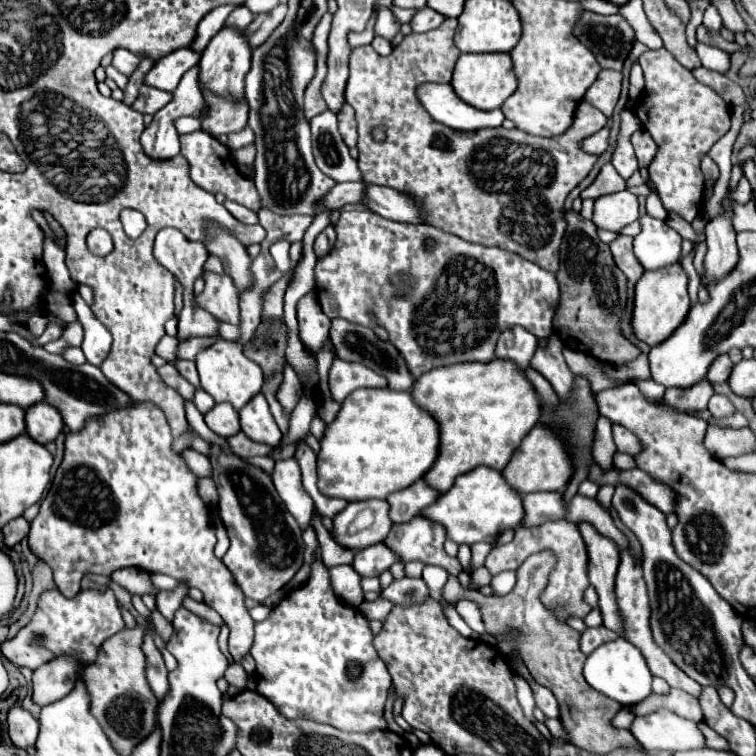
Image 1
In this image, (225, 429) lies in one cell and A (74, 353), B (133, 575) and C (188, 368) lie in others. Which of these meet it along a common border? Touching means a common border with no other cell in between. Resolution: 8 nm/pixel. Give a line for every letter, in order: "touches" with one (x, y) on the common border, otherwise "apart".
A: apart
B: apart
C: apart

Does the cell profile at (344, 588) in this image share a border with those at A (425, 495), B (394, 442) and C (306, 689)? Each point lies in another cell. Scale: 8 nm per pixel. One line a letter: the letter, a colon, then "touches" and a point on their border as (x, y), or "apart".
A: apart
B: apart
C: touches (336, 594)

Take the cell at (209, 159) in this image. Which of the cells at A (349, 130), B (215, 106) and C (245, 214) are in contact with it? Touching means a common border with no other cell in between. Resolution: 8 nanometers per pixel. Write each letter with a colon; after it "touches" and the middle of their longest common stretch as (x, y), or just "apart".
A: apart
B: touches (209, 133)
C: touches (242, 204)

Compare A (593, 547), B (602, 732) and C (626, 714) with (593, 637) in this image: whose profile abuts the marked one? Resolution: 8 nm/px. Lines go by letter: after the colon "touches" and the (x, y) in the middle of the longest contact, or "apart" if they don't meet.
A: touches (610, 630)
B: touches (579, 645)
C: apart

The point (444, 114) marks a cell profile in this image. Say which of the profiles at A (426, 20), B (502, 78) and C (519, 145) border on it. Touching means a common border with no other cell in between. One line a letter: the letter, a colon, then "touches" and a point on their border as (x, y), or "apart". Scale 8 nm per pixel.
A: apart
B: touches (470, 103)
C: touches (440, 122)

